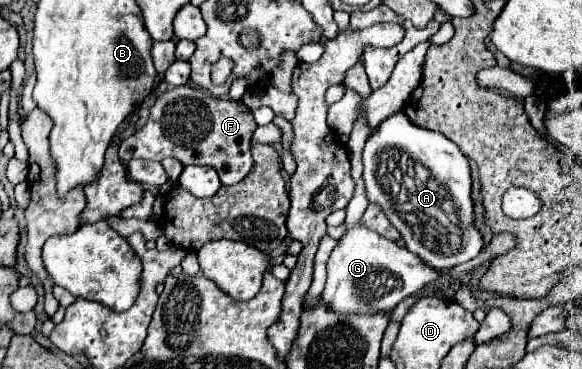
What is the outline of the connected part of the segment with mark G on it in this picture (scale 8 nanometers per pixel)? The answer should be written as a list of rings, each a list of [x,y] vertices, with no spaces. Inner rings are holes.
[[[360,115],[354,123],[353,130],[347,141],[349,157],[353,159],[353,179],[355,179],[355,195],[347,205],[347,219],[345,219],[345,235],[337,241],[335,249],[329,255],[327,261],[327,283],[321,301],[331,313],[355,313],[355,315],[375,315],[375,313],[391,313],[405,297],[413,295],[415,291],[429,285],[433,279],[439,277],[437,271],[431,267],[425,267],[417,255],[405,251],[405,247],[399,247],[397,243],[377,235],[375,231],[369,231],[361,219],[367,209],[365,199],[365,187],[361,183],[361,147],[365,143],[372,130],[366,123],[364,115]]]

